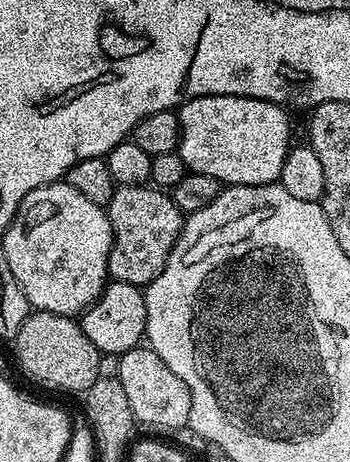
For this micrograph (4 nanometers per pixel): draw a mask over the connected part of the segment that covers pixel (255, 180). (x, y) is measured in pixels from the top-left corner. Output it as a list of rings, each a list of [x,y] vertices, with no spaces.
[[[207,95],[181,103],[179,152],[189,172],[206,173],[222,185],[266,185],[279,180],[290,150],[289,112],[281,104],[245,95]]]

